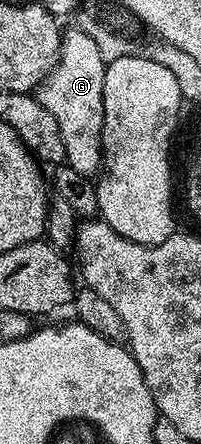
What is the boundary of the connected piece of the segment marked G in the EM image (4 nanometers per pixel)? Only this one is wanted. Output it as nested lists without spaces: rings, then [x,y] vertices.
[[[85,29],[66,30],[62,36],[62,52],[46,81],[38,87],[36,97],[60,124],[60,134],[64,136],[65,165],[78,173],[94,176],[102,169],[102,129],[104,128],[104,72],[106,61],[101,58],[100,48]]]

